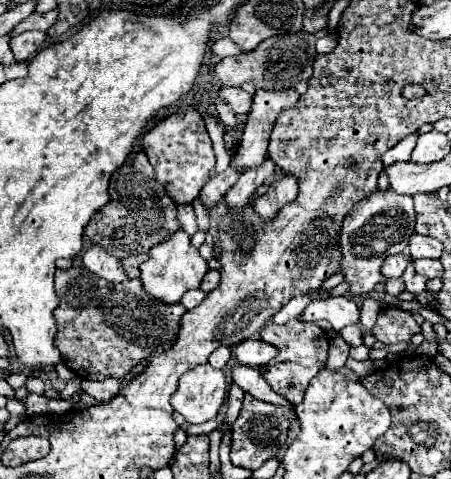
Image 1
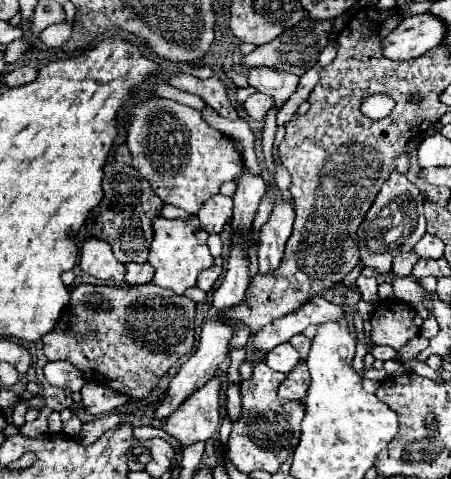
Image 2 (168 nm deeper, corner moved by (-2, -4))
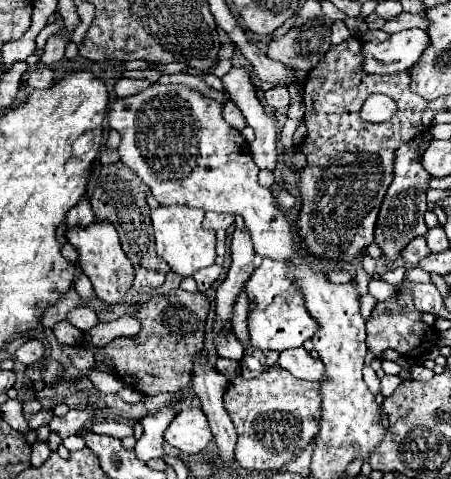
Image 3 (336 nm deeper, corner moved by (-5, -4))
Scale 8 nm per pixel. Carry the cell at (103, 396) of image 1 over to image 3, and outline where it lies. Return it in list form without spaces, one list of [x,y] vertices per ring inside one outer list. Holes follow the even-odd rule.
[[[69,410],[65,416],[55,416],[49,422],[49,428],[53,432],[59,432],[61,438],[75,434],[79,428],[85,426],[87,420],[91,420],[97,414],[97,410]]]

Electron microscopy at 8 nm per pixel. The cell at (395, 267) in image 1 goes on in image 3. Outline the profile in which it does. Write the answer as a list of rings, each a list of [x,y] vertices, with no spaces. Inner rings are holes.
[[[413,238],[413,242],[409,242],[405,246],[405,250],[401,252],[403,260],[405,260],[405,266],[417,266],[417,262],[421,258],[425,258],[429,254],[429,248],[425,244],[425,238]]]

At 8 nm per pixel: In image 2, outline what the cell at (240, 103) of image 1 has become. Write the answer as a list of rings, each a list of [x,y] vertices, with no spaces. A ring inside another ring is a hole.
[[[260,92],[252,94],[252,96],[244,102],[246,114],[248,114],[250,118],[254,118],[254,120],[264,120],[264,114],[266,114],[272,106],[274,106],[274,98],[270,98],[270,96],[266,96],[266,94],[260,94]]]

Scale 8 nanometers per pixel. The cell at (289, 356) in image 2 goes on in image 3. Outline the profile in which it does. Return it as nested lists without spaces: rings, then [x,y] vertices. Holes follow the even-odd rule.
[[[289,348],[279,354],[279,366],[289,370],[299,380],[319,382],[323,376],[323,362],[313,358],[305,348]]]

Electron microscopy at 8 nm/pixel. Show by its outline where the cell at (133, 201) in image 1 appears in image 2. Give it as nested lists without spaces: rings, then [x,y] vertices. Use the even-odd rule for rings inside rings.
[[[114,160],[106,162],[104,166],[102,190],[104,190],[102,202],[90,212],[84,224],[88,236],[106,240],[122,264],[146,262],[148,248],[150,248],[152,234],[154,234],[152,220],[160,216],[162,200],[154,194],[154,190],[150,190],[150,184],[138,174],[138,170],[134,170],[128,164],[114,162]]]

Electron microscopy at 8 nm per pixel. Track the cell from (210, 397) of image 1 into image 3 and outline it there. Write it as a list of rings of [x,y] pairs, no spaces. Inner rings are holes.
[[[185,406],[165,430],[165,442],[185,454],[199,454],[211,442],[205,412],[199,406]]]

